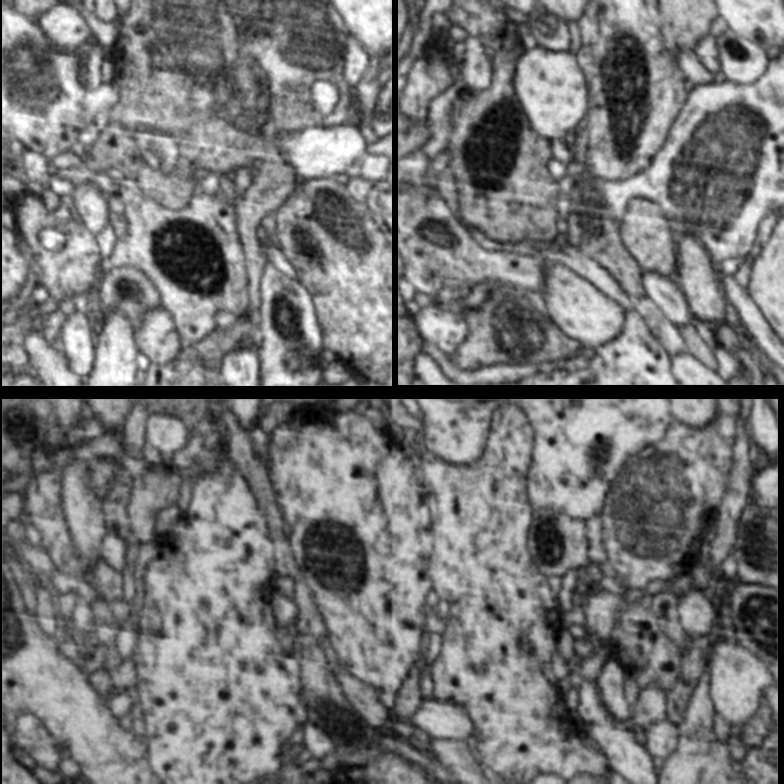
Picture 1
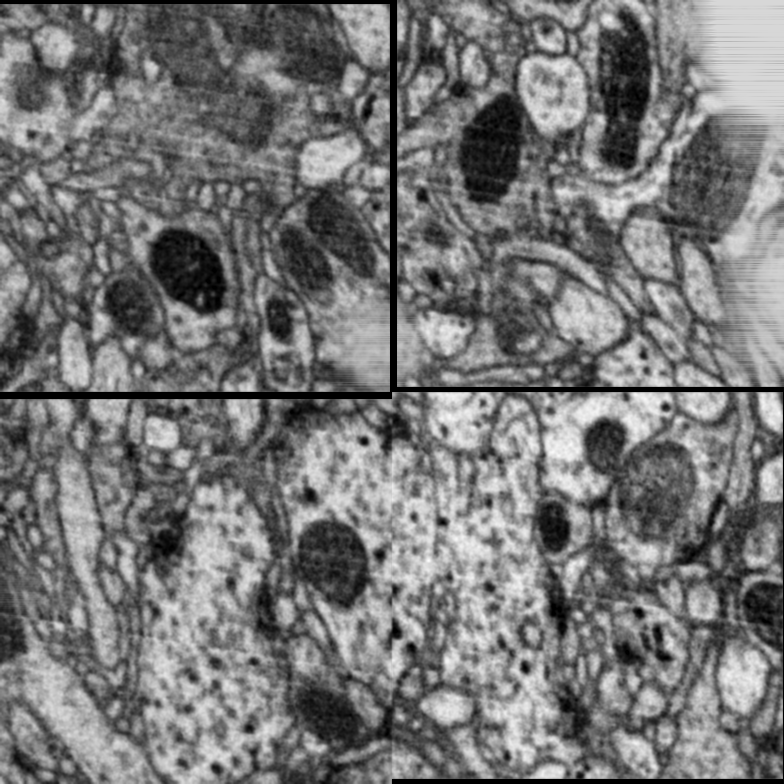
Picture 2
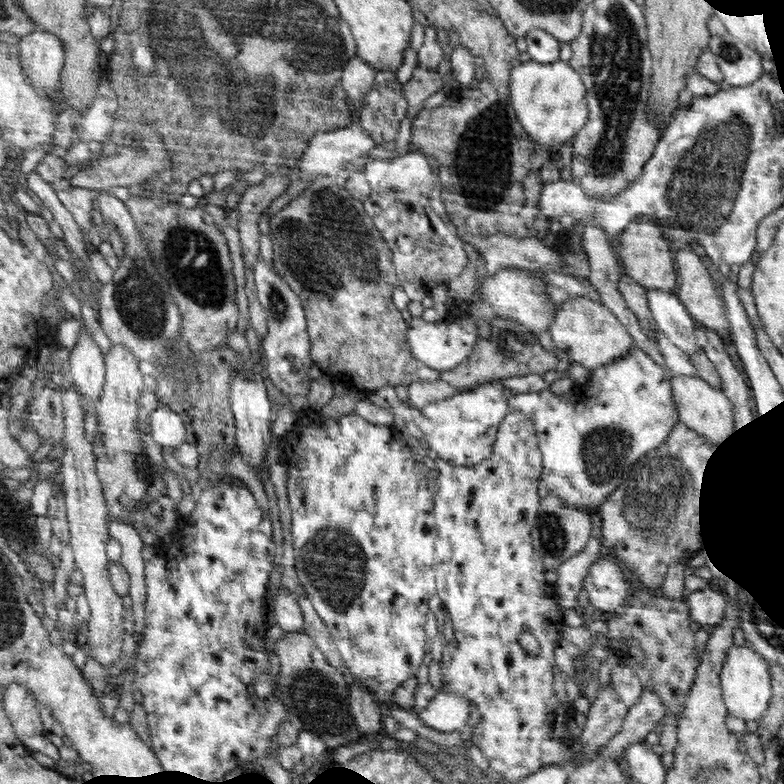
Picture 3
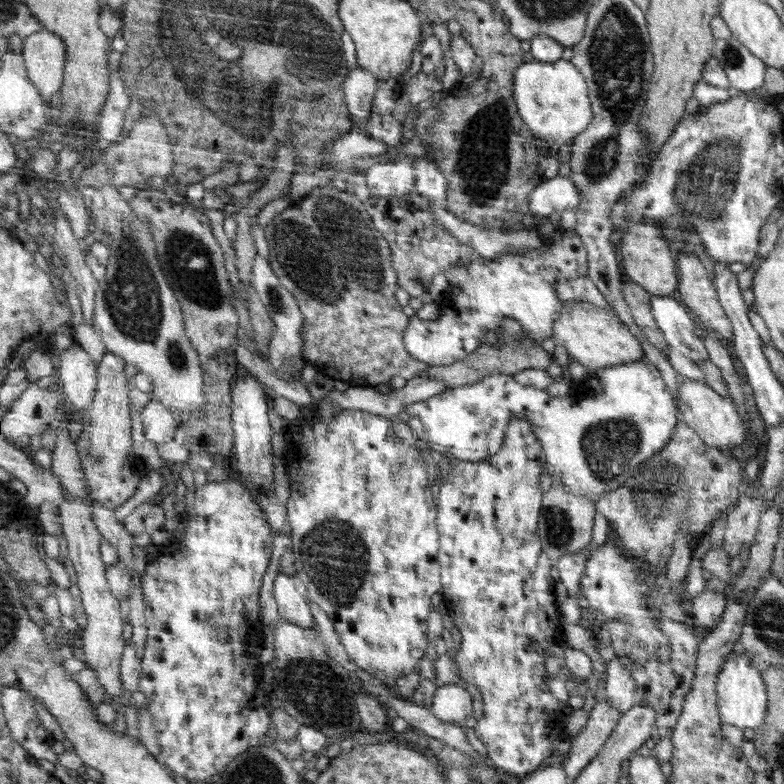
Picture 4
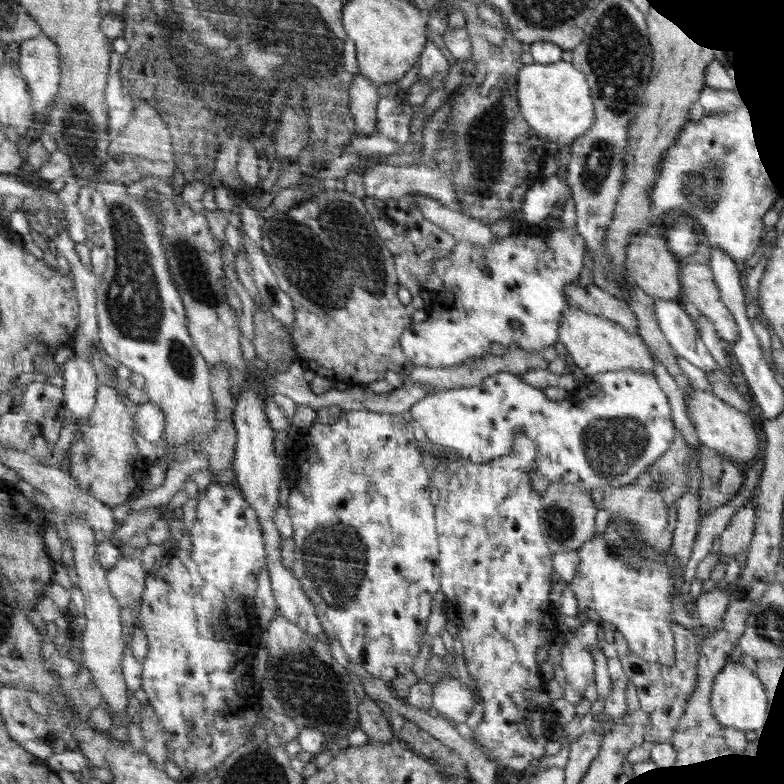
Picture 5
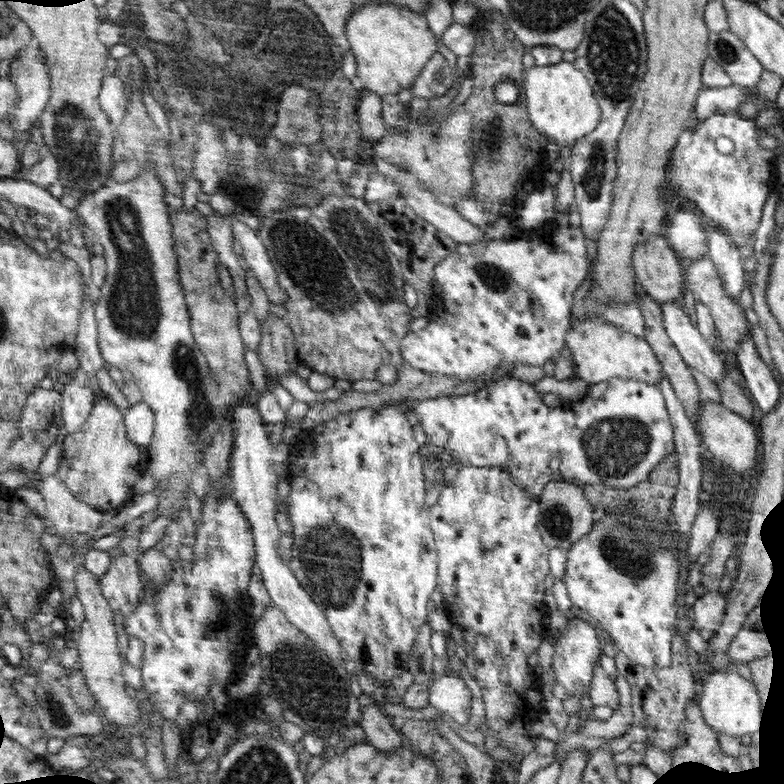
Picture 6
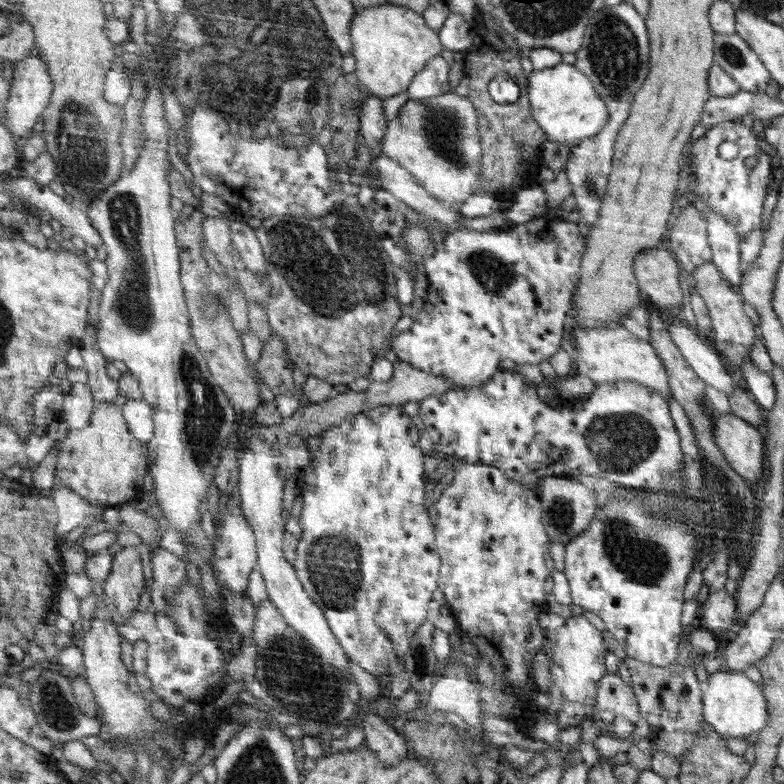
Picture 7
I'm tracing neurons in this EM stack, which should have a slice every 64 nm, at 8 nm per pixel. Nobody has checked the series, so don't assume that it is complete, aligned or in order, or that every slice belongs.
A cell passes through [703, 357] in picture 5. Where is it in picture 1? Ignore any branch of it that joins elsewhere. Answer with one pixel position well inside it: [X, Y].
[659, 288]

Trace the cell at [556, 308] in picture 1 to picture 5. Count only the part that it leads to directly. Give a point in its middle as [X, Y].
[596, 344]

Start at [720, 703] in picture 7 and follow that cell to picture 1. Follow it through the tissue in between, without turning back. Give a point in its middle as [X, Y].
[738, 677]

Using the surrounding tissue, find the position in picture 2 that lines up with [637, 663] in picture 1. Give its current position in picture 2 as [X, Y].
[642, 652]

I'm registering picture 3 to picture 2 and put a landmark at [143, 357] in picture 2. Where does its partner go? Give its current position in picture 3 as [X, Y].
[153, 354]

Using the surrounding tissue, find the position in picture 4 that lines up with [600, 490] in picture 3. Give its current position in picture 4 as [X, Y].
[603, 487]

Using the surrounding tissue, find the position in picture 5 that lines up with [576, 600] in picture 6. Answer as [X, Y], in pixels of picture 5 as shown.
[580, 599]

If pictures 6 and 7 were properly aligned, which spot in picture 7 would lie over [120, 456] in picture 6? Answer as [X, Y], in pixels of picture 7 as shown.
[125, 451]

